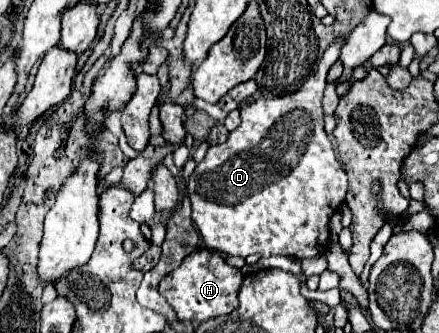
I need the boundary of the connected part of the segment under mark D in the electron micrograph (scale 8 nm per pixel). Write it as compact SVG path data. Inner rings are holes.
M336 40L322 56L314 76L308 76L298 92L278 98L258 98L242 106L242 122L230 132L228 140L210 146L204 160L198 162L188 178L188 196L192 202L192 222L198 228L204 246L218 254L232 256L286 256L306 260L326 254L330 248L330 218L346 200L348 178L344 166L324 132L322 94L326 88L326 74L340 56L344 40Z

